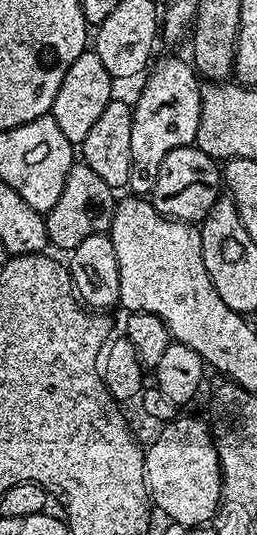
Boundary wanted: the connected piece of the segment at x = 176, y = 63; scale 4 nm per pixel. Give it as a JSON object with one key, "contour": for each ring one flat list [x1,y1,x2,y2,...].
{"contour":[[186,57,183,58,163,58,160,62,158,59,142,79,144,82,139,90,139,99,134,99,131,112,133,164,129,164,127,181,132,195,150,195,153,184,157,184,157,172,165,156,169,156,173,148,192,145,197,136,197,124,201,124,203,86,194,65]]}

